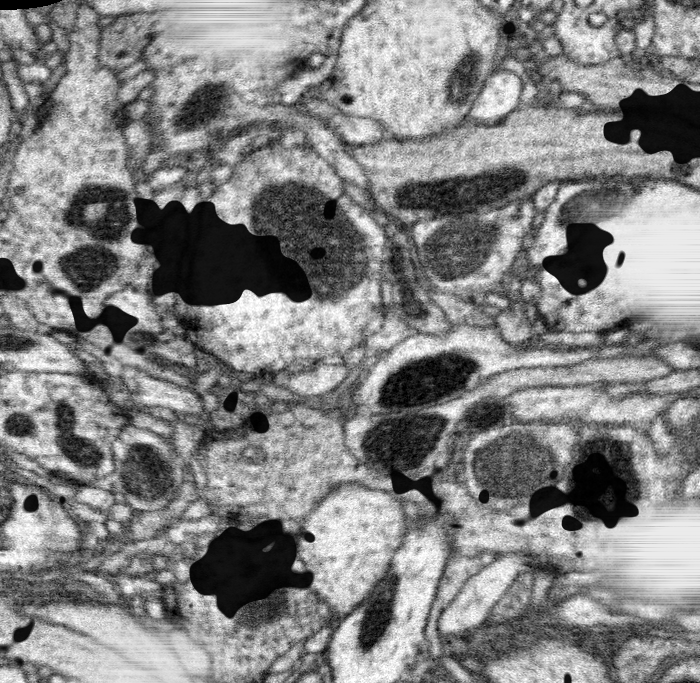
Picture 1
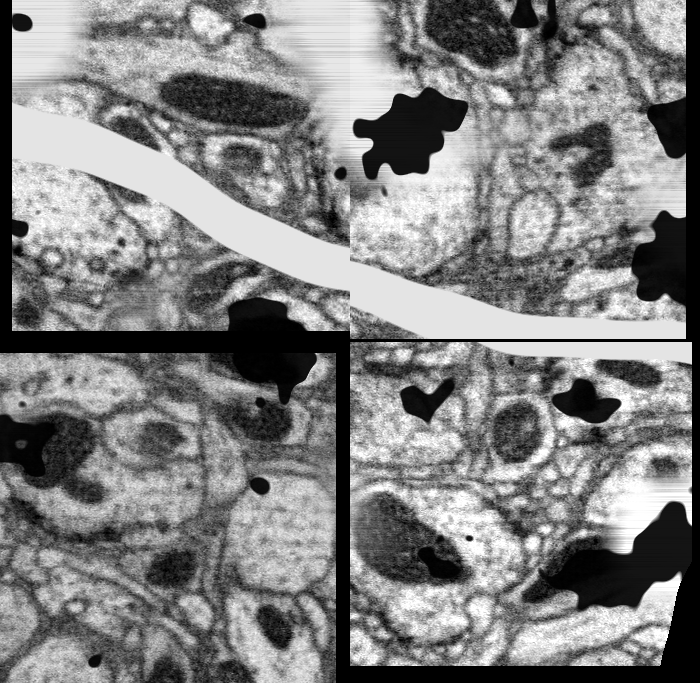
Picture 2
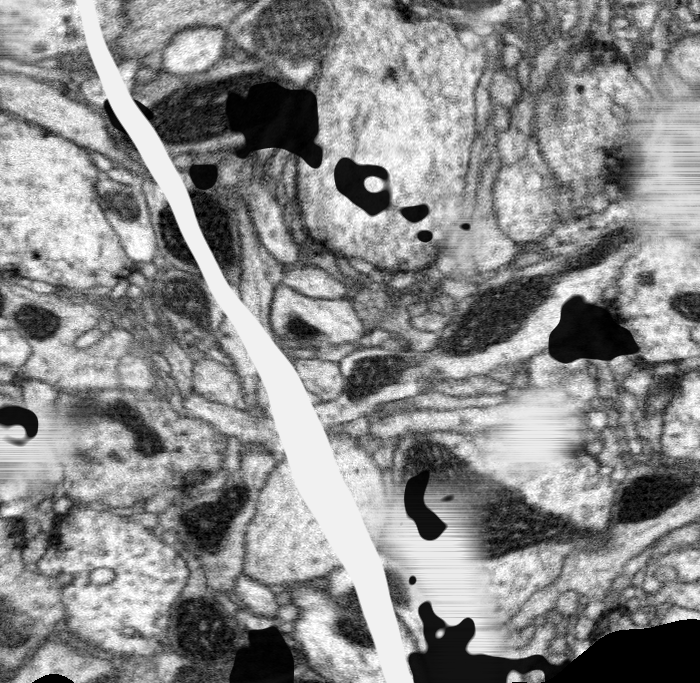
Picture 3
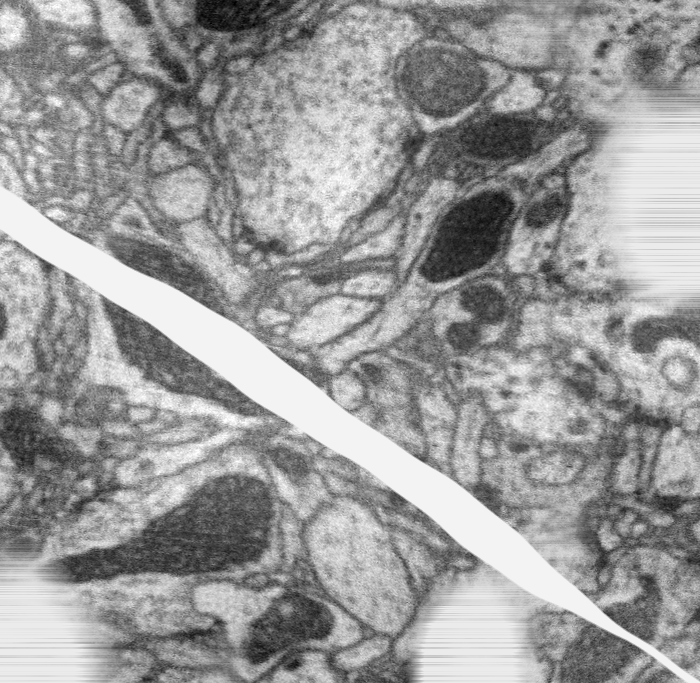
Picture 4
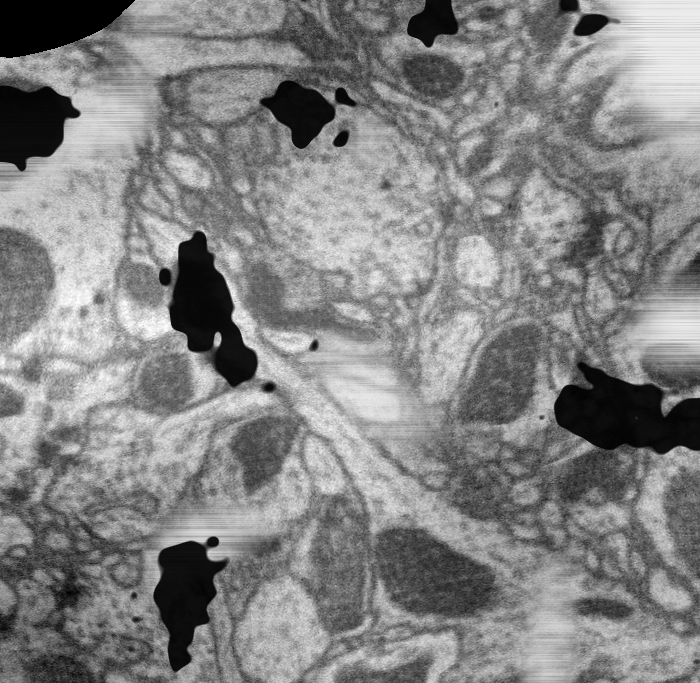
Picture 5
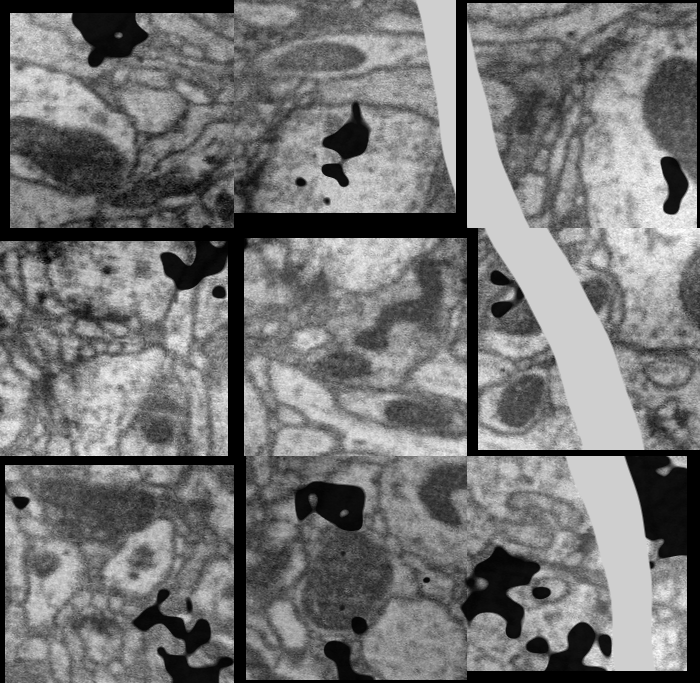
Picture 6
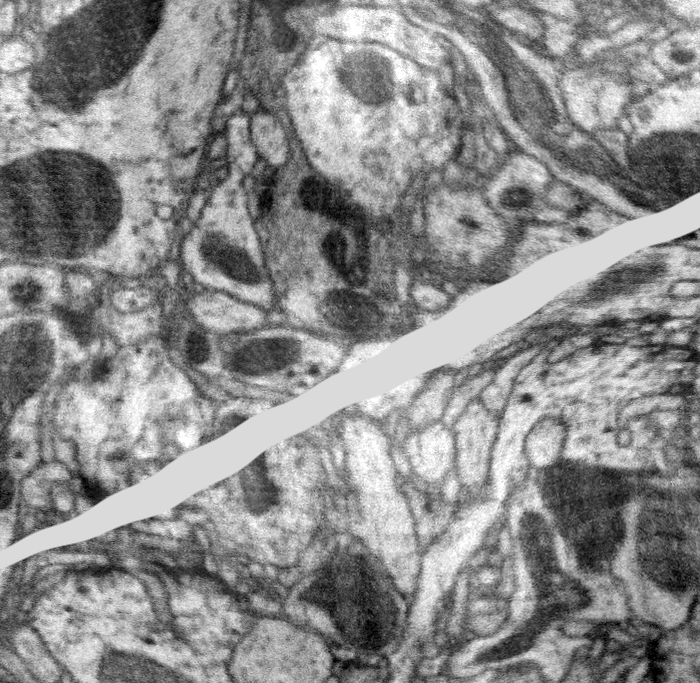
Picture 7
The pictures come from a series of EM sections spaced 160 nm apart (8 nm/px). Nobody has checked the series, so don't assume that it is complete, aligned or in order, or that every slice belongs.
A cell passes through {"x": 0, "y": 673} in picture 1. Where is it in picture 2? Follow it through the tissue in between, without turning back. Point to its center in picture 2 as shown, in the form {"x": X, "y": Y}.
{"x": 656, "y": 638}

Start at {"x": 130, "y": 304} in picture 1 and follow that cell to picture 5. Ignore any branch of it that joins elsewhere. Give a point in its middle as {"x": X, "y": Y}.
{"x": 477, "y": 263}

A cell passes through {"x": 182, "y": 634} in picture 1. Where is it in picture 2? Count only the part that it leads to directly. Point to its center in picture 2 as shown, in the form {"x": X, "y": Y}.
{"x": 481, "y": 609}

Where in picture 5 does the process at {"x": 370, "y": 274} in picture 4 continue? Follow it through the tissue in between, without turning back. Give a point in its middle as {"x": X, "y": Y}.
{"x": 292, "y": 343}

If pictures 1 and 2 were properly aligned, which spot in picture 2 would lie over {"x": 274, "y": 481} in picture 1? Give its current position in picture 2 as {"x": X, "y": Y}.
{"x": 397, "y": 425}

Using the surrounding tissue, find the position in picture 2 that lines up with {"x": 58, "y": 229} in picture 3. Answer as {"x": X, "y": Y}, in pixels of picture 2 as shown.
{"x": 68, "y": 210}

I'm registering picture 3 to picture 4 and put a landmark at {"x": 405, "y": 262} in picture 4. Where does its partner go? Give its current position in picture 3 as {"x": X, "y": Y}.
{"x": 261, "y": 259}

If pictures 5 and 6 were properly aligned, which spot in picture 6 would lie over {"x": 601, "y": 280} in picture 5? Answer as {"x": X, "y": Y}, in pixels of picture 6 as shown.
{"x": 55, "y": 315}

